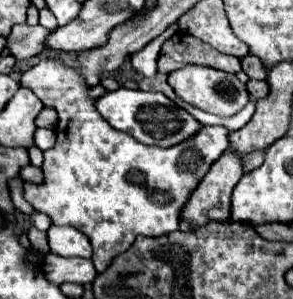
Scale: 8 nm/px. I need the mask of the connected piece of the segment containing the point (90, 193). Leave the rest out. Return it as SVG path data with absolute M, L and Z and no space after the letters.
M42 59L22 75L20 83L38 95L40 101L44 101L44 107L58 111L56 145L44 151L44 183L24 183L24 197L36 211L46 213L54 225L76 227L90 239L94 249L92 261L98 273L102 273L118 253L124 253L138 235L158 237L176 231L186 199L190 199L220 153L230 147L230 131L220 125L204 127L200 129L198 137L190 137L168 149L142 145L130 135L110 129L110 123L102 119L96 109L96 99L90 97L90 85L84 83L84 77L78 73L78 69L62 63L60 59Z

